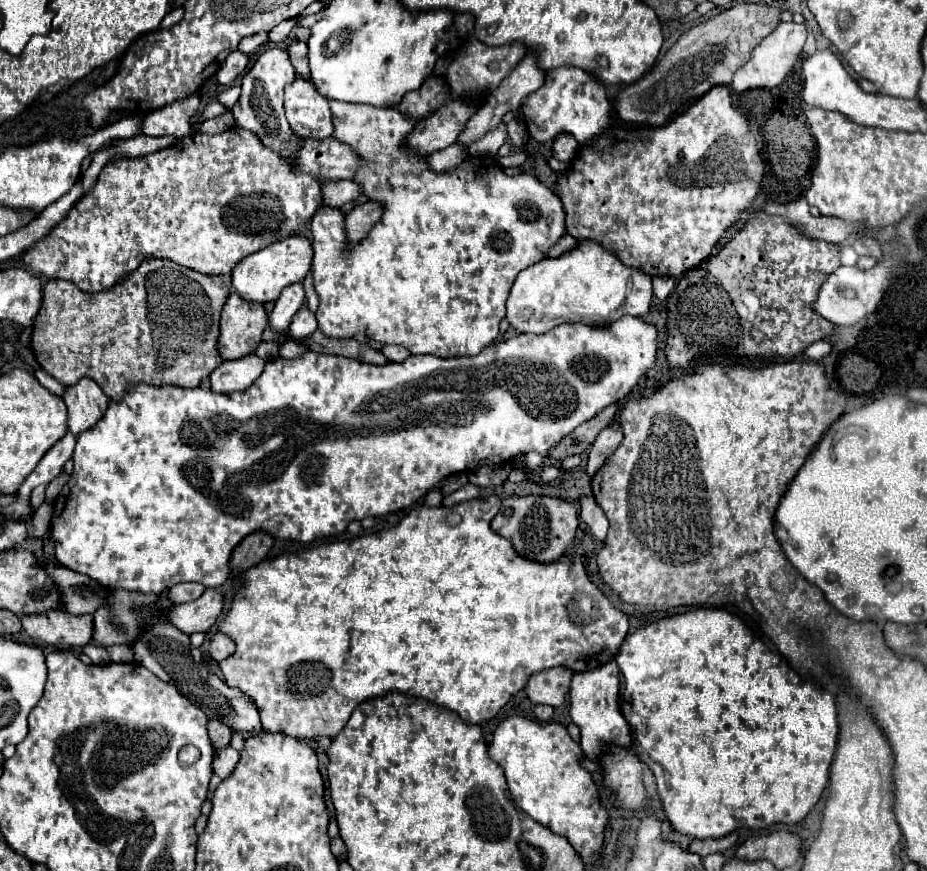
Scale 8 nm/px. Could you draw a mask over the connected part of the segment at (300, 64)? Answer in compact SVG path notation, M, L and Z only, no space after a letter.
M304 42L290 44L288 56L290 56L290 62L292 62L296 74L302 76L302 78L310 78L310 70L308 70L308 64L306 64L306 44Z

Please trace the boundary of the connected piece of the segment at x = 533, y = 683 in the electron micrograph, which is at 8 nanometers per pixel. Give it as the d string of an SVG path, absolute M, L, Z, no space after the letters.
M550 668L542 670L530 676L526 684L526 694L536 704L548 704L548 706L560 706L564 702L566 692L570 690L570 680L574 672L568 668Z

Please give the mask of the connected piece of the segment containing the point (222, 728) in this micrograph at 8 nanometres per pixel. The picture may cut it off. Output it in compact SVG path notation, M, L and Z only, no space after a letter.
M208 720L208 734L210 734L214 748L224 748L230 744L232 730L226 724L222 724L220 720Z

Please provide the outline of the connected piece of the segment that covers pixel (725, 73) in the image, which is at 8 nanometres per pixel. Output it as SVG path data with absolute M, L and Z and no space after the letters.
M736 4L736 6L728 8L728 10L722 10L714 18L690 28L686 34L682 34L678 38L678 42L664 54L664 58L660 58L656 62L656 66L642 80L626 86L616 96L618 118L624 120L624 122L630 122L630 124L662 126L676 112L680 112L682 108L688 108L694 100L698 100L698 96L704 96L710 88L714 88L718 84L726 84L728 86L732 82L734 72L742 64L746 64L746 60L750 58L752 48L756 48L768 36L768 32L772 32L780 24L778 16L780 16L778 8L770 8L770 6L762 6L762 4Z

